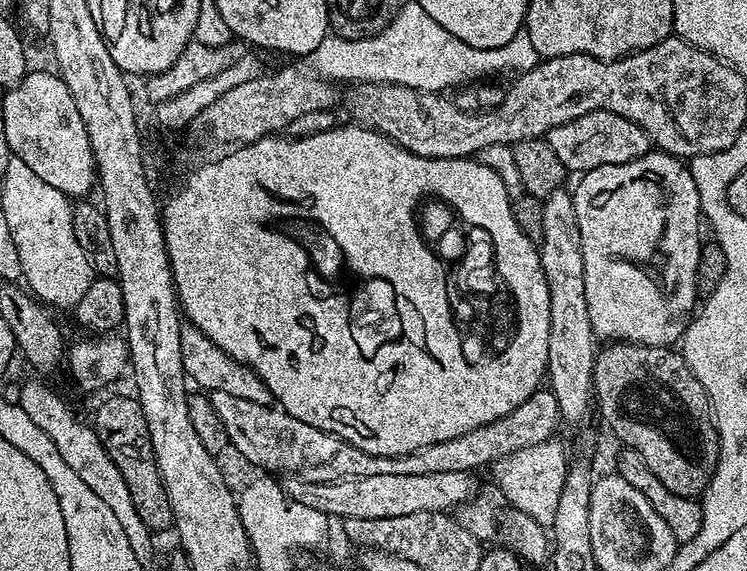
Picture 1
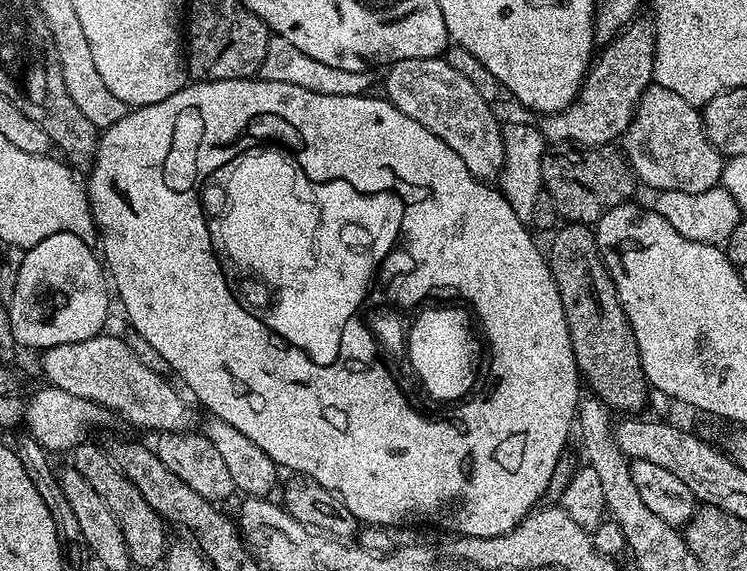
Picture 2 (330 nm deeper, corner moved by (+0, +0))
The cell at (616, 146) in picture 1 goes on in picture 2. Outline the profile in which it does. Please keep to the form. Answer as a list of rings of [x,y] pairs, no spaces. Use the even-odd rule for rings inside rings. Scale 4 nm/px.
[[[653,82],[653,84],[642,94],[642,98],[636,107],[634,118],[630,122],[630,126],[627,130],[624,131],[622,137],[622,151],[624,153],[624,159],[627,160],[632,168],[632,173],[636,175],[637,181],[639,181],[641,185],[649,184],[649,186],[652,187],[652,190],[655,190],[656,192],[669,192],[670,190],[677,188],[686,194],[702,194],[702,190],[710,190],[720,184],[720,176],[724,173],[726,167],[725,157],[721,156],[720,151],[712,145],[710,138],[706,138],[704,122],[701,113],[698,111],[697,105],[686,102],[686,98],[681,98],[679,94],[674,94],[674,90],[666,90],[662,85],[655,82]]]

